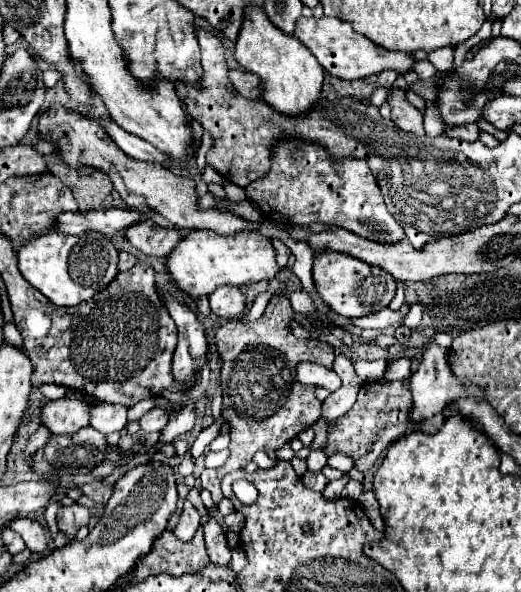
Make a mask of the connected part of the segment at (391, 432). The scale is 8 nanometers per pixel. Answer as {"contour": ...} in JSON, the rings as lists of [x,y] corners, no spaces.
{"contour":[[[373,381],[365,383],[359,389],[357,401],[353,409],[345,415],[341,415],[335,421],[329,421],[329,441],[325,447],[327,455],[345,453],[353,457],[355,469],[369,471],[385,453],[385,449],[403,433],[411,429],[419,429],[425,433],[435,433],[437,427],[423,427],[423,425],[411,425],[407,421],[407,415],[411,411],[411,395],[409,395],[409,381]]]}

